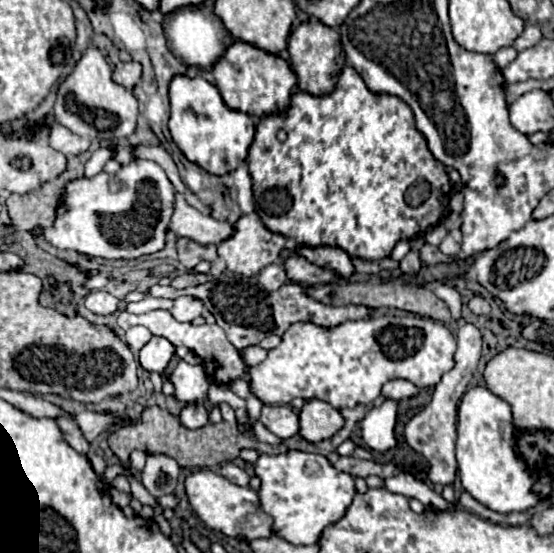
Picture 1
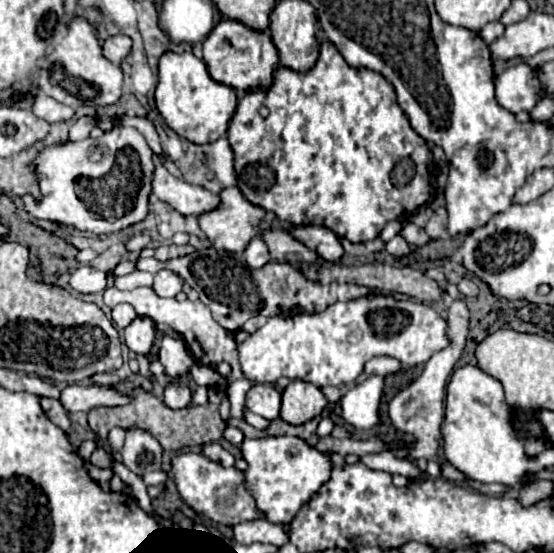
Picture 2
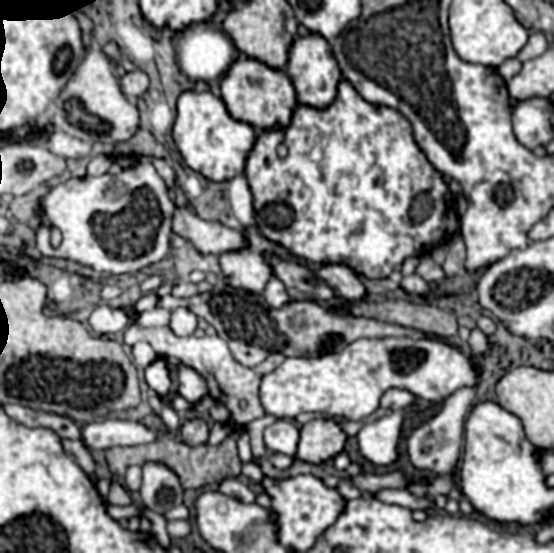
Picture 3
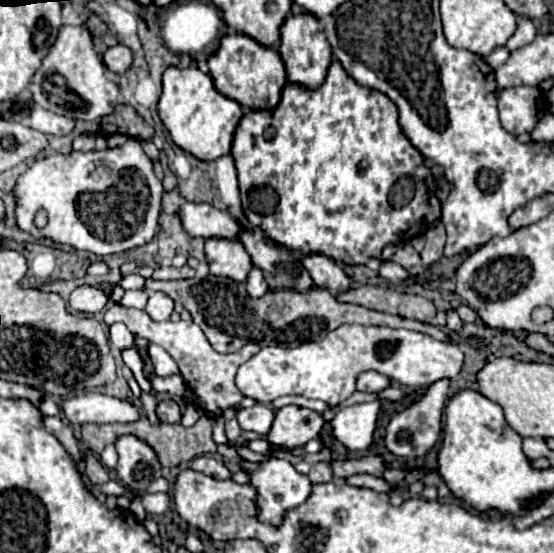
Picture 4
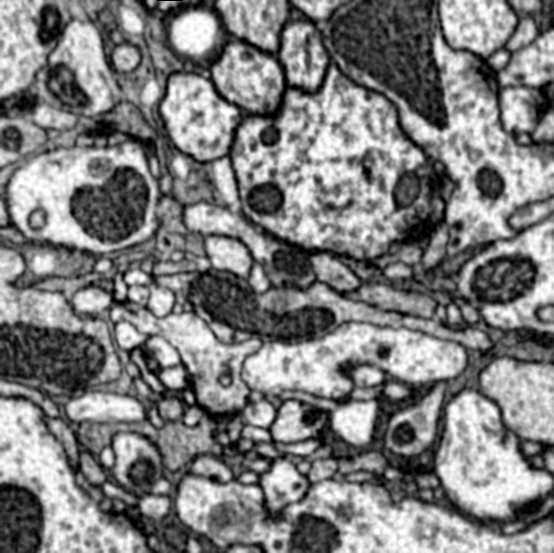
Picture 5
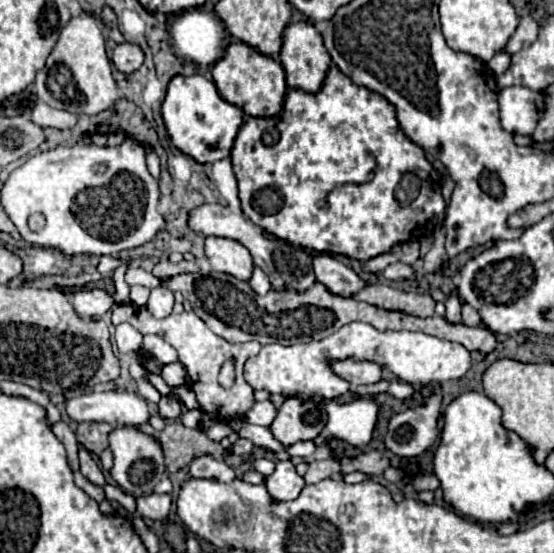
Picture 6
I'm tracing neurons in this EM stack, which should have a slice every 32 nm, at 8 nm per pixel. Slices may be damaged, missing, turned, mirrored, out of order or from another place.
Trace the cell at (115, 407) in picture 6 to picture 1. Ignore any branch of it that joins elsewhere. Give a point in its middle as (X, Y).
(90, 424)

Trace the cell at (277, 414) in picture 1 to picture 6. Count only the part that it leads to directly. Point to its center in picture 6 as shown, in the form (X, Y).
(263, 414)

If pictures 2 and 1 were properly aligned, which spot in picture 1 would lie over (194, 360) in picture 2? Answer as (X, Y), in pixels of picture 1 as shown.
(209, 380)

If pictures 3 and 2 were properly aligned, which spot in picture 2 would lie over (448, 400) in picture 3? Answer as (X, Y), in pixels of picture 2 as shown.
(429, 365)

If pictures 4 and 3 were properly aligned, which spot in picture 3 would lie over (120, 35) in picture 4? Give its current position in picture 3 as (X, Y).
(139, 59)

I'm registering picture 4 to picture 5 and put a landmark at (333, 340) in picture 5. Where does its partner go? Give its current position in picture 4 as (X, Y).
(332, 344)

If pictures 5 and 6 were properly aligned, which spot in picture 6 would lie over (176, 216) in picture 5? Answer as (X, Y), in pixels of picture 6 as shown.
(176, 216)

